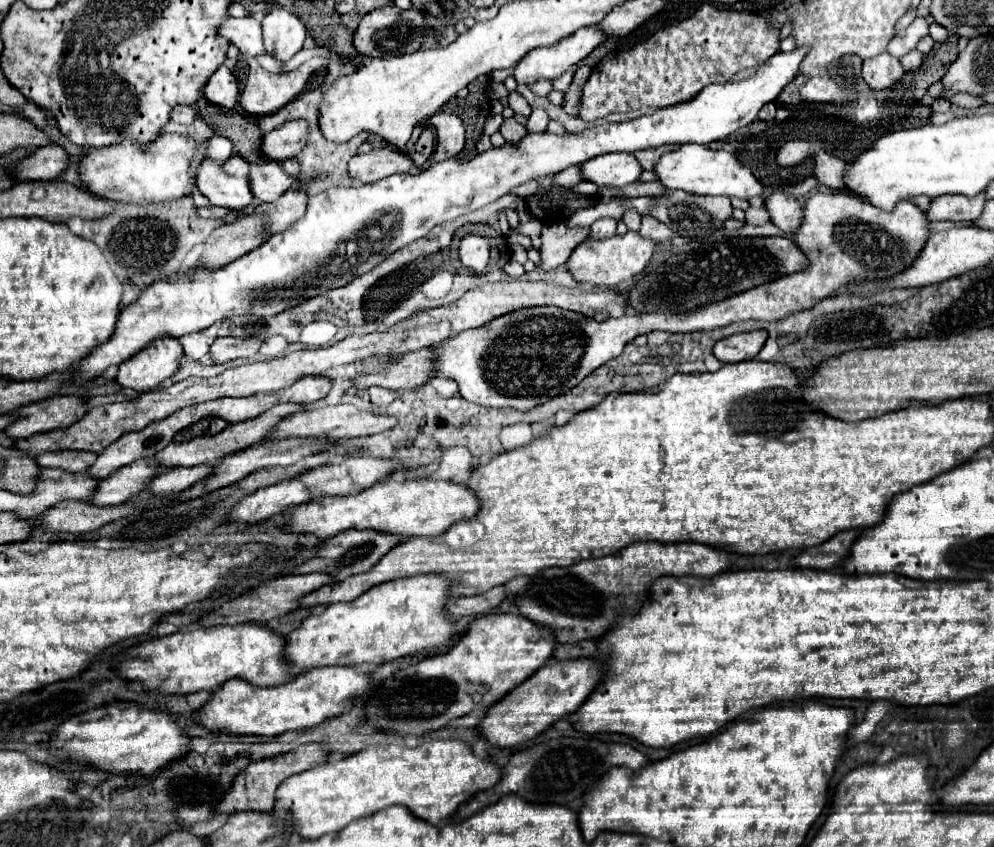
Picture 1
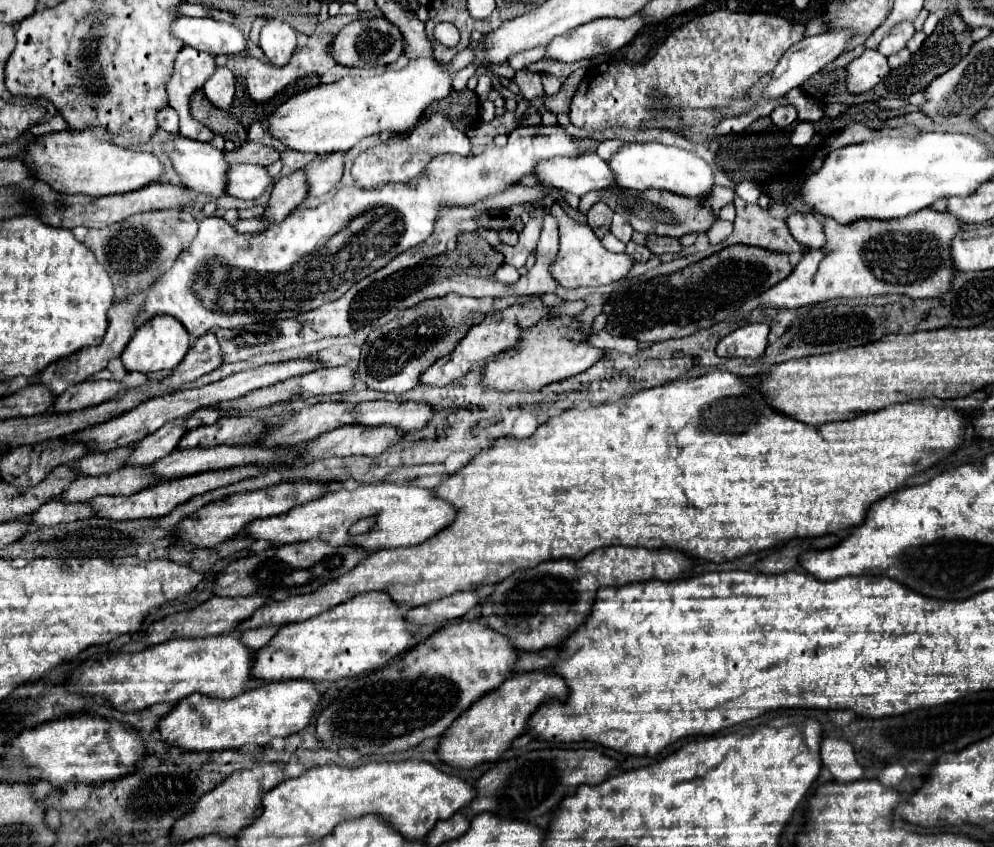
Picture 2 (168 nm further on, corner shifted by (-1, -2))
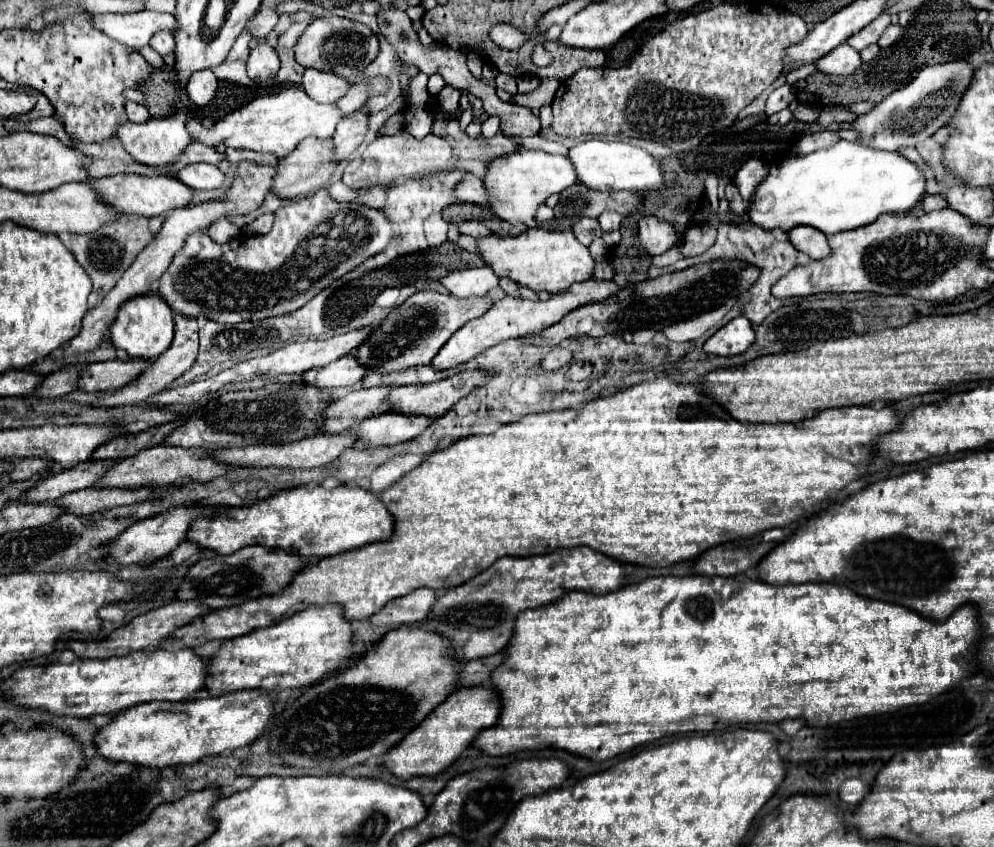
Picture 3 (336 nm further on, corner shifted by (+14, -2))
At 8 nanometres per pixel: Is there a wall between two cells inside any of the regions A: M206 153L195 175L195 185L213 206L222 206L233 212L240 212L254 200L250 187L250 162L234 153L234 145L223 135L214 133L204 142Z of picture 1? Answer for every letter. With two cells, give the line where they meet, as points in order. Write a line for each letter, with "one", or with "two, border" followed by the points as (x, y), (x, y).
A: two, border (234, 154), (224, 162), (204, 159)

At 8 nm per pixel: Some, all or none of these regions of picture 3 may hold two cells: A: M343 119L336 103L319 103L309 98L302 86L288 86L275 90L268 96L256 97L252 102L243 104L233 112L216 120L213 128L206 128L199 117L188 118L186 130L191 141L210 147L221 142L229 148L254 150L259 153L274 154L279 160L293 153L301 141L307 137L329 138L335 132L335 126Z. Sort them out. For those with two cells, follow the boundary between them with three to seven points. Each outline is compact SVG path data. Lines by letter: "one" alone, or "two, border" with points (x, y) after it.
A: one

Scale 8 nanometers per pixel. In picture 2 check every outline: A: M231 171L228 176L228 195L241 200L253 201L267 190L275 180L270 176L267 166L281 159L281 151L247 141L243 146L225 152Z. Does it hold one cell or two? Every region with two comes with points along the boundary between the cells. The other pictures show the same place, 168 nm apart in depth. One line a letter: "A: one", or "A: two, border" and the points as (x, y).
A: two, border (231, 165), (234, 163), (251, 163), (266, 166)

